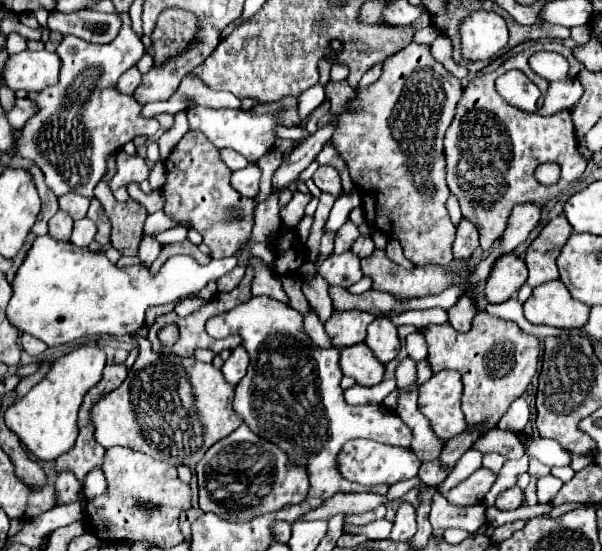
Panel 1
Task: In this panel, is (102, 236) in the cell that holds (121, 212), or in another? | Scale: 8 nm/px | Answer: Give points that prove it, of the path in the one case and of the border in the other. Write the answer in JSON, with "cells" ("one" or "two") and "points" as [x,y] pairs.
{"cells":"two","points":[[94,196],[101,202],[101,205],[103,206],[105,213],[109,216],[109,219],[111,220],[112,233],[110,236],[110,243]]}

